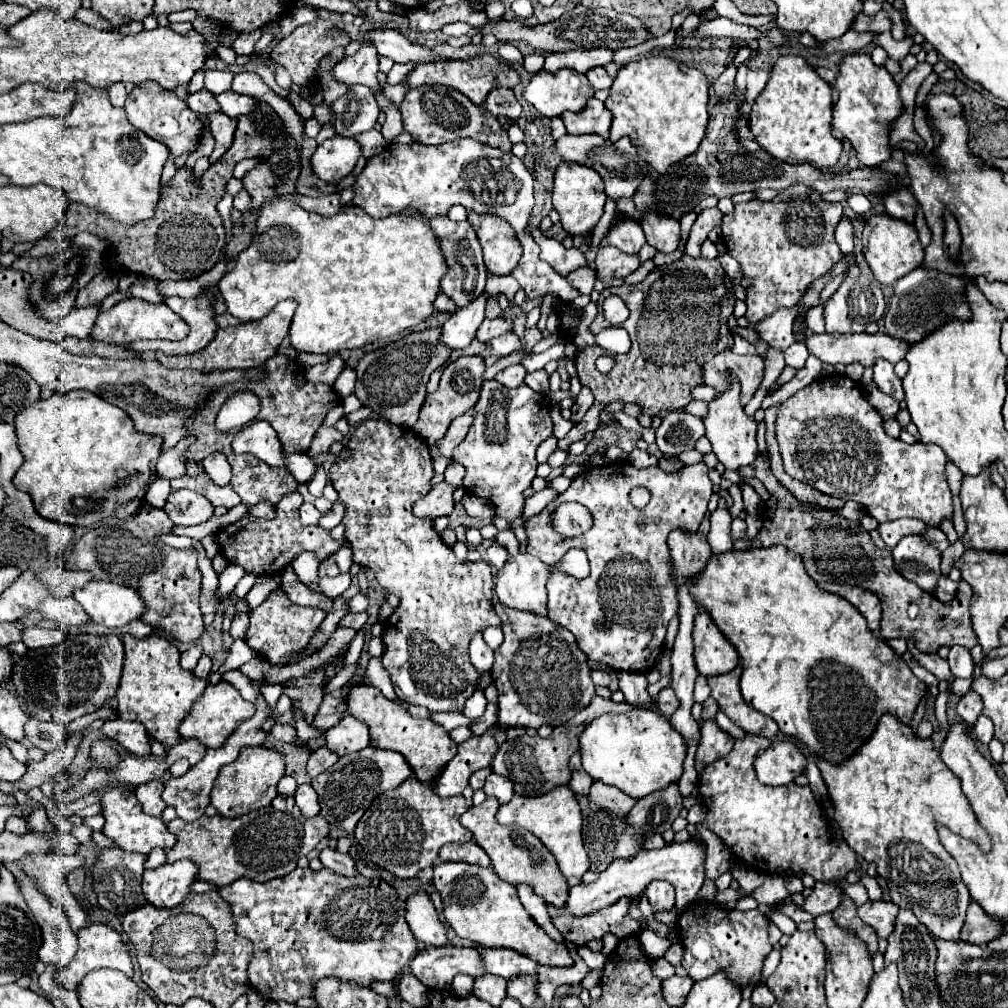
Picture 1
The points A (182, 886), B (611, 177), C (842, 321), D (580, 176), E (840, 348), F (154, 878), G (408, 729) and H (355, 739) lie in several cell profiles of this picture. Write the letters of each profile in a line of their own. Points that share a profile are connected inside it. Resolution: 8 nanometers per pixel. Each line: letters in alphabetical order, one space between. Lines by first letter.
A F
B
C
D
E
G
H

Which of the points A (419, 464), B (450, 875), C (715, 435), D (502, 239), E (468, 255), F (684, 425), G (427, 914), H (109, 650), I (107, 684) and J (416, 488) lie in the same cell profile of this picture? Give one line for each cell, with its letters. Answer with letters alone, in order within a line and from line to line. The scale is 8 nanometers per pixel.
A J
B
C
D
E
F
G
H I

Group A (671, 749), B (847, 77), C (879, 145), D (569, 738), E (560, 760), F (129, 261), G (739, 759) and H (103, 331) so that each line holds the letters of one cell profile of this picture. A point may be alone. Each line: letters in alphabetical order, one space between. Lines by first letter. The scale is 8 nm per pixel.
A
B C
D E
F
G
H

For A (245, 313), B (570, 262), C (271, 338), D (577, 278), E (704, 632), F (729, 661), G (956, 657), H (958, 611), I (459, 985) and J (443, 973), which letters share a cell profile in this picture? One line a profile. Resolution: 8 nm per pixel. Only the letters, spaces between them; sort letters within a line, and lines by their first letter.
A
B
C
D
E F
G
H
I
J

